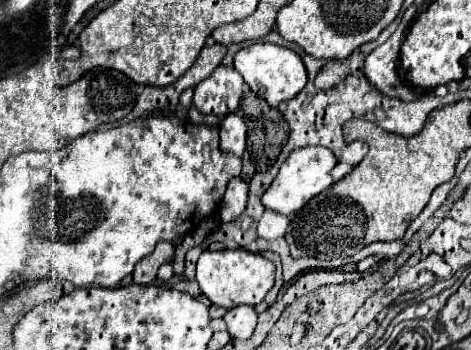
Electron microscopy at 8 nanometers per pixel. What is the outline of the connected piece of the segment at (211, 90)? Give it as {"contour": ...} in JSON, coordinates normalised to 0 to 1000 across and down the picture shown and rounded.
{"contour":[[[465,186],[444,226],[427,231],[414,249],[410,300],[427,323],[452,323],[478,334],[503,317],[503,306],[512,300],[516,260],[520,260],[520,231],[499,203],[499,191]]]}

